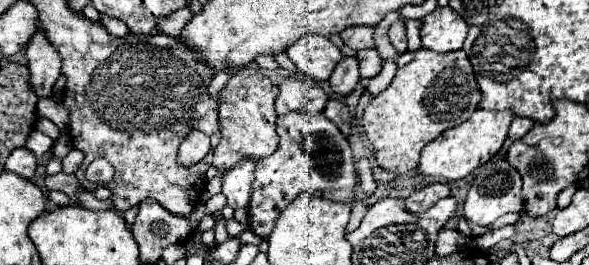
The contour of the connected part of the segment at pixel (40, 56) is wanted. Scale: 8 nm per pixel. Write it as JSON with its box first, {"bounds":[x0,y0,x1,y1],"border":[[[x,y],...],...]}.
{"bounds":[25,31,61,97],"border":[[[37,31],[27,45],[25,55],[29,59],[29,85],[33,93],[37,97],[51,97],[53,85],[61,75],[59,53],[47,43],[47,39],[43,39],[43,33]]]}

